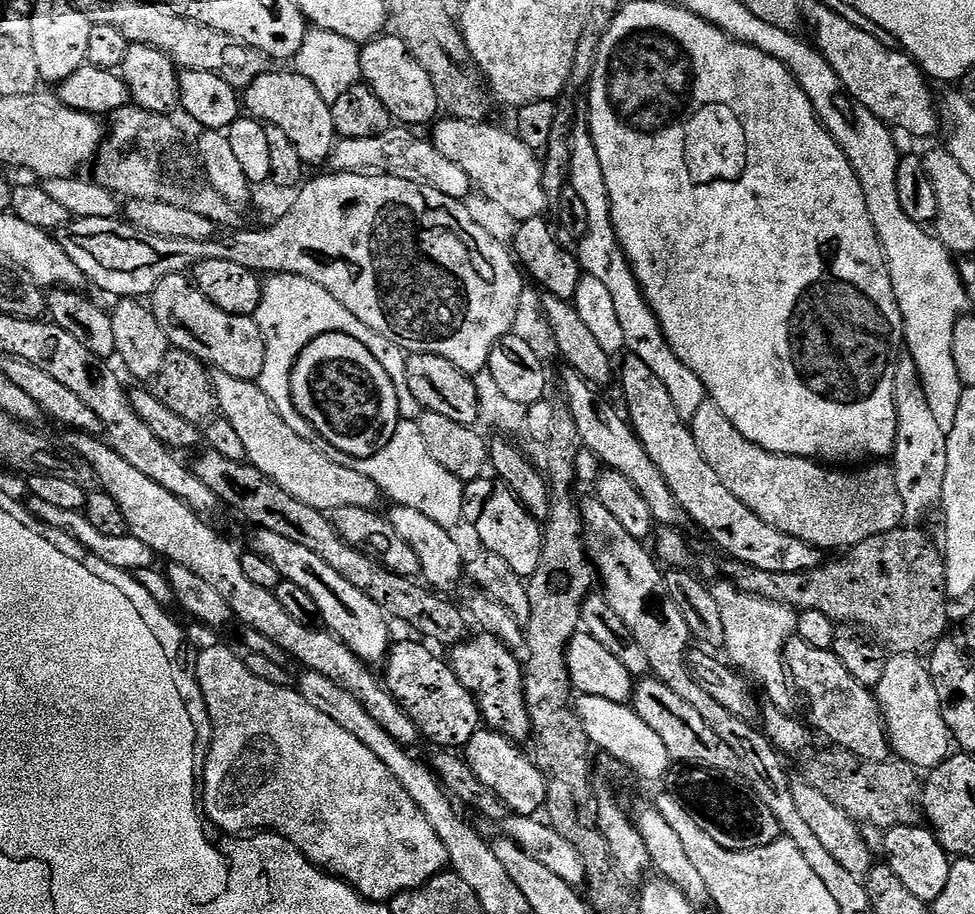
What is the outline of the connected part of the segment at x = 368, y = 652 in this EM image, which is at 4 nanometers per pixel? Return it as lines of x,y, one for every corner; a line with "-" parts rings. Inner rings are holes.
256,528
253,531
251,551
256,552
262,558
269,560
276,567
281,577
290,582
302,586
302,590
308,591
318,602
318,610
324,619
323,627
339,638
354,654
365,664
376,666
383,661
390,651
390,639
388,640
389,617
385,616
377,604
370,602
358,586
346,582
334,566
322,562
314,550
306,550
306,546
298,546
298,542
290,542
290,538
282,538
282,534
274,534
265,528

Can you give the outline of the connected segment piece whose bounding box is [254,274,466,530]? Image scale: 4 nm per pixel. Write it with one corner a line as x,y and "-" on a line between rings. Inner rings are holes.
272,274
263,281
264,297
255,314
255,322
269,337
272,336
304,336
311,338
341,332
350,338
358,338
362,346
366,346
374,358
382,363
391,380
395,384
396,393
399,396
399,412
401,419
406,422
396,427
396,433
390,443
378,454
363,460
357,456
344,456
342,462
350,466
350,470
358,470
366,478
370,478
379,486
385,497
392,499
391,503
396,506
413,508
426,518
438,522
438,526
449,530
455,529
455,524
464,516
464,489
466,484
459,480
454,474
440,466
431,457
427,449
426,439
422,436
419,421
424,411
418,398
410,394
409,382
407,381
406,362
408,354
398,346
390,342
390,338
382,338
378,330
370,330
366,322
354,318
330,290
326,290
318,282
301,276
285,276
283,274
-
412,420
412,424
408,424

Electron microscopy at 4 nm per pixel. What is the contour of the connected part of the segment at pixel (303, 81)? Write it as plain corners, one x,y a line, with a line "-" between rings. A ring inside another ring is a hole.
295,70
263,72
254,78
249,88
243,89
242,104
249,117
255,117
278,130
286,130
286,138
294,142
298,158
302,158
305,165
320,164
323,160
325,163
331,157
338,139
332,105
326,102
326,98
322,98
322,94
318,94
318,89
314,82
310,82
310,78
302,78
302,74

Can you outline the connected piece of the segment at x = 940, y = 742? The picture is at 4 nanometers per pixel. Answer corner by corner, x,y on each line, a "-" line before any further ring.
892,654
886,662
886,670
882,674
882,682
878,682
874,689
880,713
884,715
884,727
888,734
888,743
891,751
899,759
913,764
917,770
931,770
947,760
954,741
949,733
946,722
942,718
938,690
928,672
927,663
916,654

